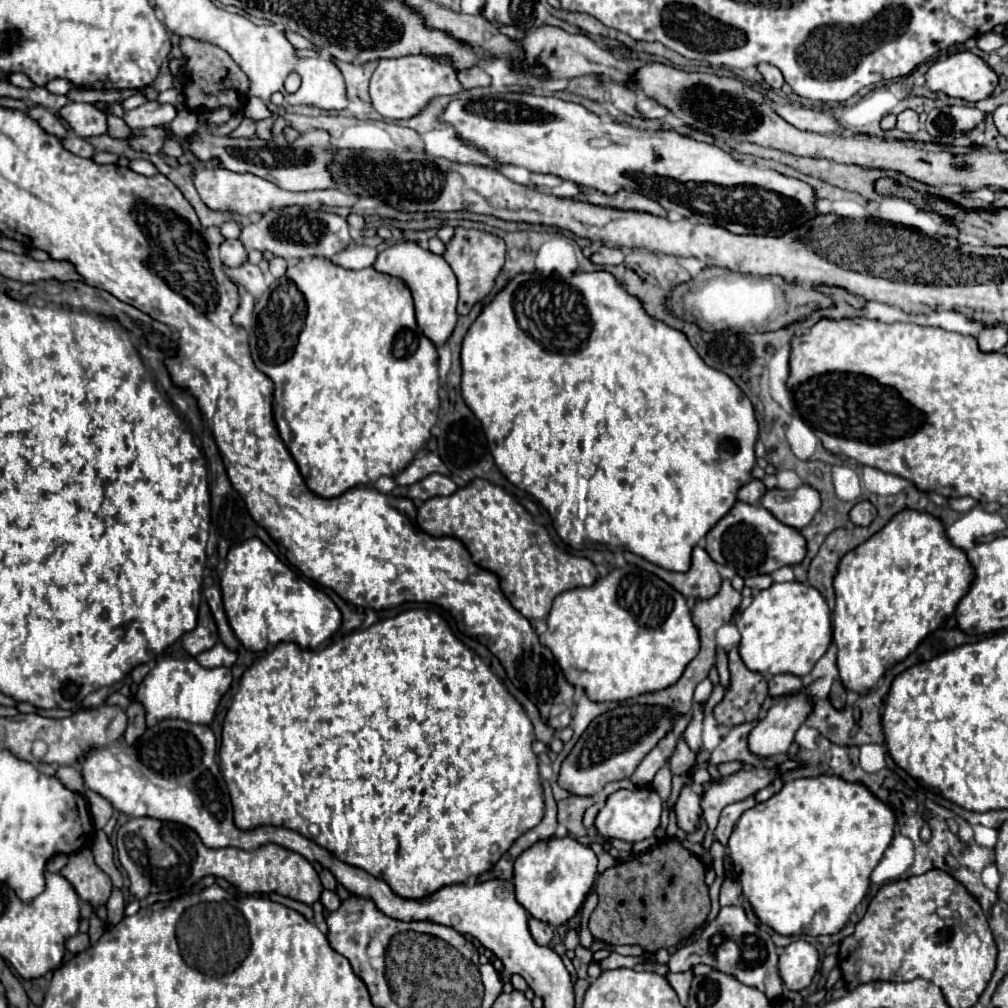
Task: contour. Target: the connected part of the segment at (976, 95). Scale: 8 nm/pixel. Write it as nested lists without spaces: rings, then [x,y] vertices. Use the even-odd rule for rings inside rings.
[[[966,50],[934,62],[926,72],[926,86],[934,92],[978,102],[994,92],[998,76],[980,56]]]

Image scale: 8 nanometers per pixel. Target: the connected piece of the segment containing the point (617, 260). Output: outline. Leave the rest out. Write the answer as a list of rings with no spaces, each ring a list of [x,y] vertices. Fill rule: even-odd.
[[[600,246],[594,254],[592,254],[592,262],[594,264],[604,264],[604,266],[612,266],[612,264],[622,264],[624,254],[620,248],[612,248],[612,246]]]

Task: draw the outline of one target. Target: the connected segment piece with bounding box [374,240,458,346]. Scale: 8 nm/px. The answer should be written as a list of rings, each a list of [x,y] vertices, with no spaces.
[[[404,240],[404,242],[398,242],[398,244],[378,252],[374,268],[382,274],[390,274],[390,276],[404,280],[404,284],[410,288],[412,298],[414,298],[418,328],[436,346],[442,346],[450,338],[450,334],[456,326],[456,320],[458,320],[458,314],[456,314],[458,288],[456,288],[456,276],[450,270],[450,264],[442,256],[432,254],[430,250],[424,250],[416,242]]]

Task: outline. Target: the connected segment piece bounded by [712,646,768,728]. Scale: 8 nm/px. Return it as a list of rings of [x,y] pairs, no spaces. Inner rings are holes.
[[[738,646],[730,648],[728,662],[730,684],[724,692],[724,698],[712,708],[712,714],[720,726],[732,728],[758,718],[760,706],[768,696],[768,684],[762,674],[746,668],[738,654]]]

